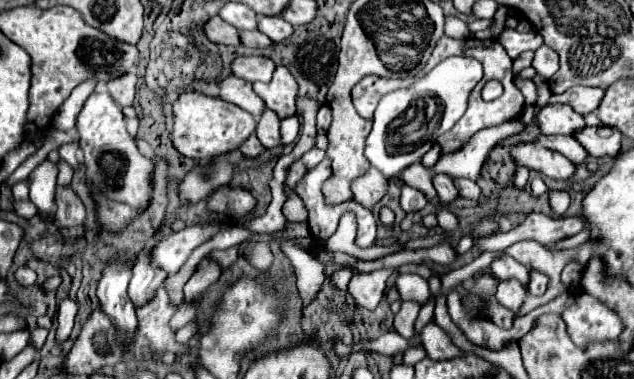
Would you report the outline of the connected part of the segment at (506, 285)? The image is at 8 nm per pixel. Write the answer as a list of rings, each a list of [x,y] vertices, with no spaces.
[[[510,278],[499,282],[495,300],[501,302],[505,308],[509,308],[509,310],[513,310],[517,314],[519,308],[521,308],[521,302],[525,300],[526,296],[527,294],[521,283],[516,279]]]

